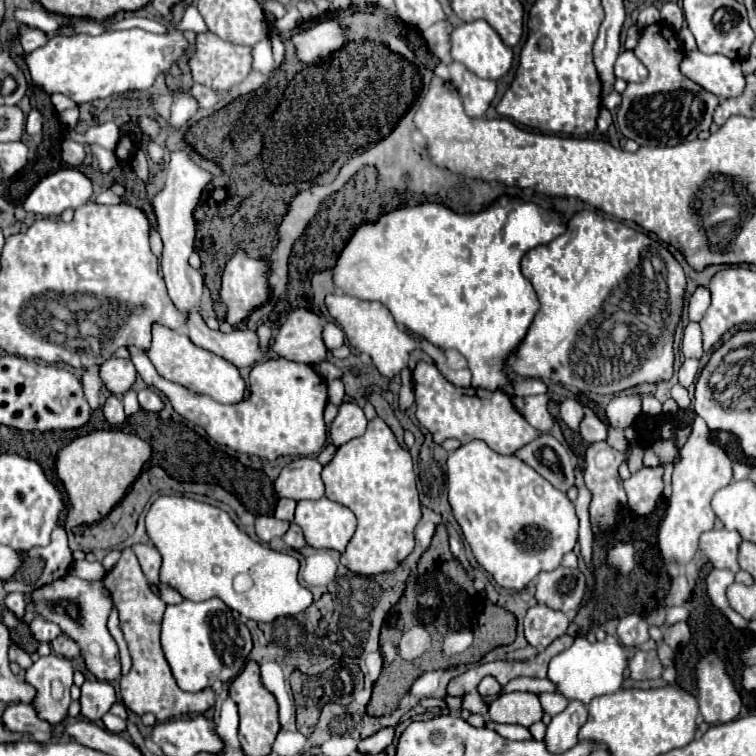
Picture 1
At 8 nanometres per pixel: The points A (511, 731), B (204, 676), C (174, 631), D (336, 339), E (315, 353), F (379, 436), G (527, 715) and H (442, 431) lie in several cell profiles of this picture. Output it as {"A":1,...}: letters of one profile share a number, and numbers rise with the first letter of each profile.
{"A":1,"B":2,"C":2,"D":3,"E":4,"F":5,"G":6,"H":7}

